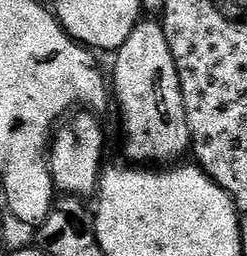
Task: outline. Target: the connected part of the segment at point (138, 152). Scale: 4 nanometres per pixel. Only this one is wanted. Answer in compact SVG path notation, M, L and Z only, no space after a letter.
M154 19L139 20L128 39L116 50L112 93L122 112L122 133L126 136L126 157L142 167L162 167L187 156L190 128L180 91L180 75L161 24Z

